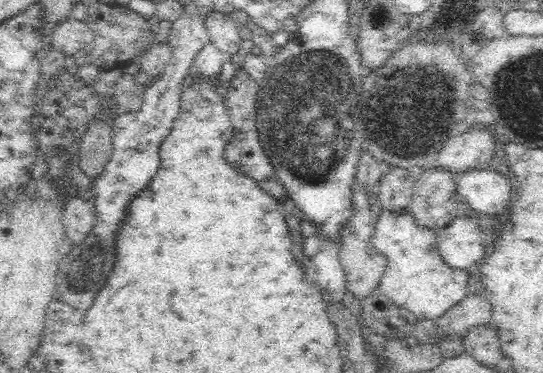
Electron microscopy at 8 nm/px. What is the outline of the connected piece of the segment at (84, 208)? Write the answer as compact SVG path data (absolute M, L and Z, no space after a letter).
M73 197L66 202L63 216L65 238L72 246L80 246L88 240L88 236L96 226L97 216L92 200Z

